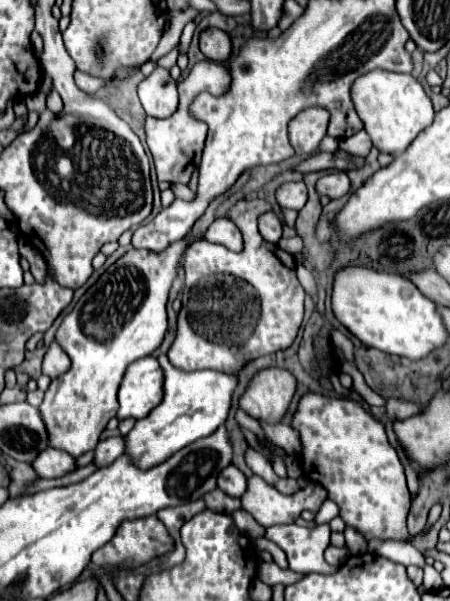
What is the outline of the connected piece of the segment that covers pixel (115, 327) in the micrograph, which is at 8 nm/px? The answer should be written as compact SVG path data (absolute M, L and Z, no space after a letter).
M206 231L200 233L188 233L182 241L172 243L164 251L142 251L142 249L130 249L126 251L114 265L110 265L100 279L80 297L76 307L64 317L60 329L56 331L56 341L60 347L68 353L72 365L66 373L52 379L46 397L42 405L38 407L42 413L42 419L48 427L50 435L50 447L56 445L56 449L68 451L72 457L80 457L82 453L96 447L100 433L106 429L106 423L116 415L118 411L118 387L120 381L128 369L130 363L150 355L154 349L158 349L164 341L164 333L168 329L166 319L166 301L172 287L172 281L178 275L178 269L184 265L184 255L188 247L194 241L204 239Z

